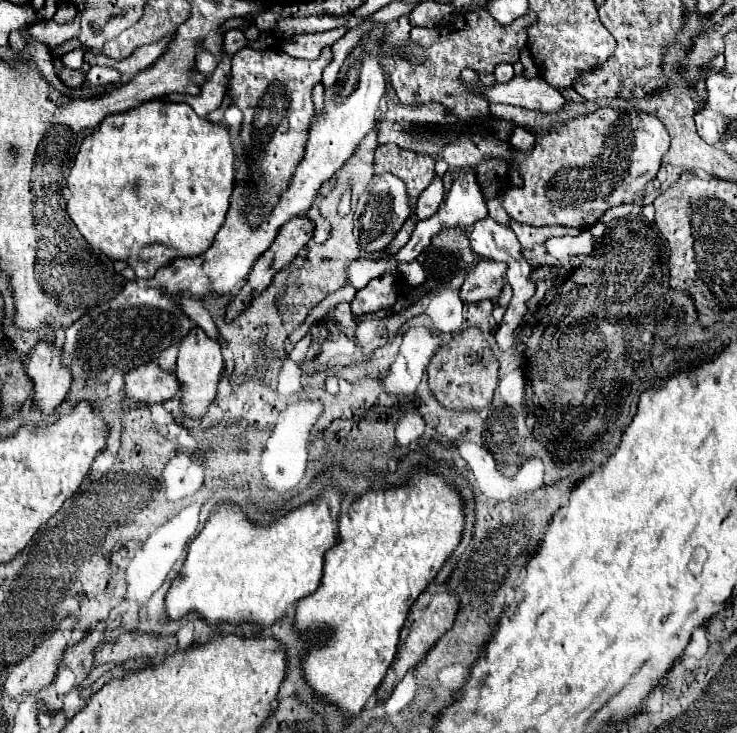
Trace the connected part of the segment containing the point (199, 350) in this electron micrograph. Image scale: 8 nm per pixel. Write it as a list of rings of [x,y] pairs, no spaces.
[[[199,326],[191,328],[191,332],[181,340],[179,344],[179,358],[177,358],[177,378],[181,382],[181,402],[183,402],[183,412],[199,420],[205,412],[211,400],[217,394],[217,382],[223,370],[223,356],[221,356],[221,342],[217,338],[209,338]]]

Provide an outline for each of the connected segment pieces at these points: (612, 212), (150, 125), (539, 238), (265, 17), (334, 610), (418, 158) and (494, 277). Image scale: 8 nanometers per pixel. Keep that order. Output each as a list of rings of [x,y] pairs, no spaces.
[[[623,204],[620,206],[612,207],[605,212],[600,221],[609,224],[611,220],[627,217],[632,211],[632,208],[633,207],[631,204]]]
[[[153,98],[153,100],[143,102],[127,112],[103,118],[99,128],[85,136],[85,140],[75,156],[75,164],[71,168],[67,184],[71,190],[71,198],[67,202],[67,212],[69,212],[71,220],[75,222],[75,226],[79,228],[79,232],[83,234],[83,238],[91,244],[91,248],[101,250],[103,254],[107,254],[113,260],[125,260],[129,266],[133,266],[137,278],[151,278],[151,276],[155,276],[155,270],[161,264],[167,264],[179,256],[203,254],[211,246],[211,242],[213,242],[215,234],[219,232],[219,228],[223,226],[227,210],[229,210],[229,198],[231,198],[231,192],[235,186],[235,152],[231,148],[229,130],[225,124],[213,124],[207,118],[197,116],[195,110],[185,102],[169,102],[165,98]]]
[[[511,220],[509,224],[513,228],[513,232],[517,234],[519,242],[523,248],[535,248],[537,244],[545,244],[547,238],[551,238],[551,228],[535,228],[535,226],[525,226],[525,224],[519,224],[515,220]]]
[[[267,9],[255,17],[254,24],[259,28],[260,32],[272,31],[278,18],[279,15],[277,13]]]
[[[417,466],[415,470],[411,470],[411,476],[405,484],[401,486],[391,486],[391,488],[385,488],[385,490],[369,490],[365,492],[363,496],[359,496],[353,504],[349,504],[347,512],[341,514],[339,518],[339,542],[337,546],[333,546],[327,554],[325,554],[325,568],[323,568],[323,578],[321,578],[321,584],[319,588],[303,598],[295,610],[295,620],[297,620],[297,628],[301,632],[315,632],[315,630],[321,630],[321,628],[329,628],[331,630],[331,636],[329,640],[323,644],[323,646],[313,646],[311,652],[305,656],[303,660],[303,670],[305,670],[305,678],[309,682],[309,686],[325,696],[327,700],[335,702],[341,710],[347,710],[351,714],[357,714],[363,710],[363,706],[367,704],[367,700],[379,690],[383,678],[385,678],[385,672],[389,668],[389,664],[393,662],[395,654],[397,654],[397,642],[399,642],[399,632],[407,620],[407,612],[411,608],[411,604],[417,600],[417,596],[423,592],[423,588],[437,576],[439,568],[443,566],[443,562],[449,558],[449,554],[457,548],[457,544],[461,542],[461,536],[463,536],[463,526],[465,526],[465,502],[459,494],[459,490],[455,486],[451,486],[443,476],[439,476],[437,472],[431,472],[427,470],[425,466]]]
[[[383,144],[375,152],[375,174],[395,174],[399,176],[411,196],[411,208],[415,210],[415,202],[419,194],[431,184],[435,172],[433,172],[433,160],[425,154],[415,154],[409,150],[403,150],[395,144]]]
[[[481,260],[479,264],[475,264],[461,286],[461,300],[495,300],[505,284],[505,270],[507,264],[491,264],[491,260]]]

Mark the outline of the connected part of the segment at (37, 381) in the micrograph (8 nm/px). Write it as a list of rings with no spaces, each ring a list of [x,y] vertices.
[[[39,340],[29,352],[27,374],[33,378],[33,400],[43,414],[51,414],[65,400],[73,382],[71,368],[63,366],[63,348],[45,340]]]

